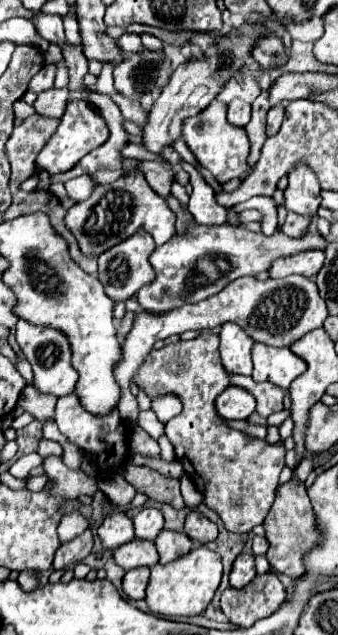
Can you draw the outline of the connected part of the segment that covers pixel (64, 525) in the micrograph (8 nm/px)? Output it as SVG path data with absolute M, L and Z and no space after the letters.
M72 510L72 512L64 514L60 524L58 524L58 538L60 538L60 542L74 540L76 536L80 536L88 528L88 524L90 524L88 518L82 512L78 512L78 510Z

